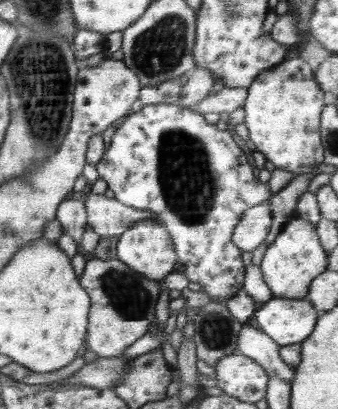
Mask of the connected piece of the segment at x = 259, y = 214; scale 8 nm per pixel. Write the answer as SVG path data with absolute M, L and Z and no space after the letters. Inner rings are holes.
M269 200L245 212L233 232L233 243L238 249L252 252L264 242L273 224L272 212Z

